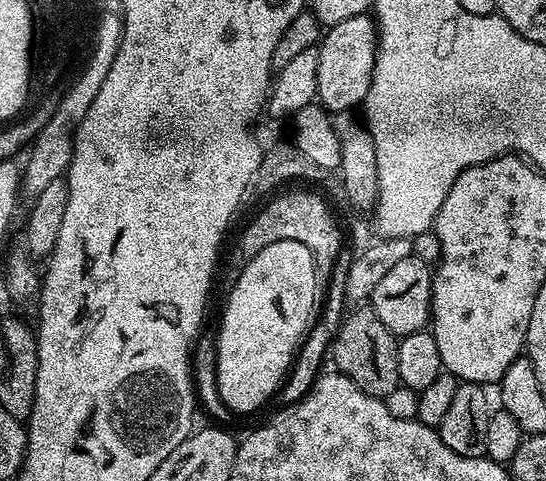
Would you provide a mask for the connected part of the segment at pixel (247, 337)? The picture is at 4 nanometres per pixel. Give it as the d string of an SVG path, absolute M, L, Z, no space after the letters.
M274 242L247 263L228 292L216 342L216 385L222 402L232 414L252 412L277 395L318 308L314 258L302 242Z

